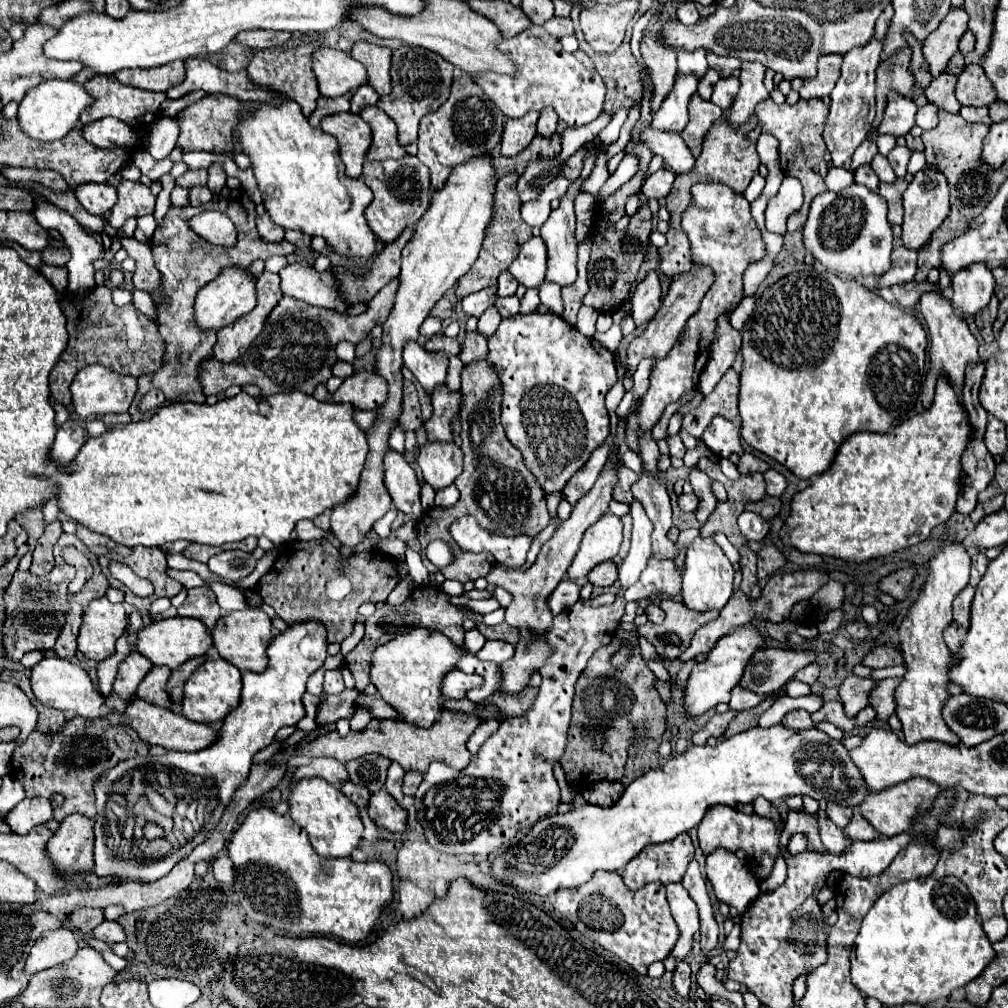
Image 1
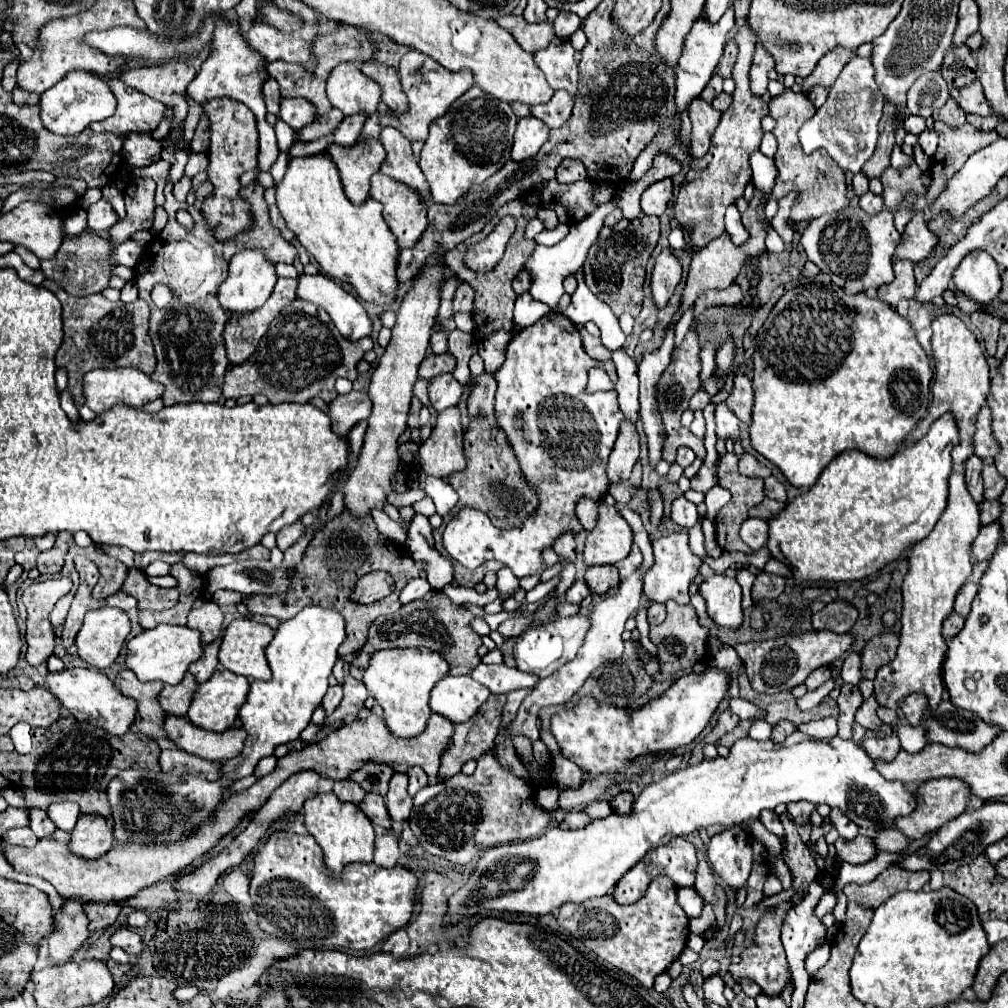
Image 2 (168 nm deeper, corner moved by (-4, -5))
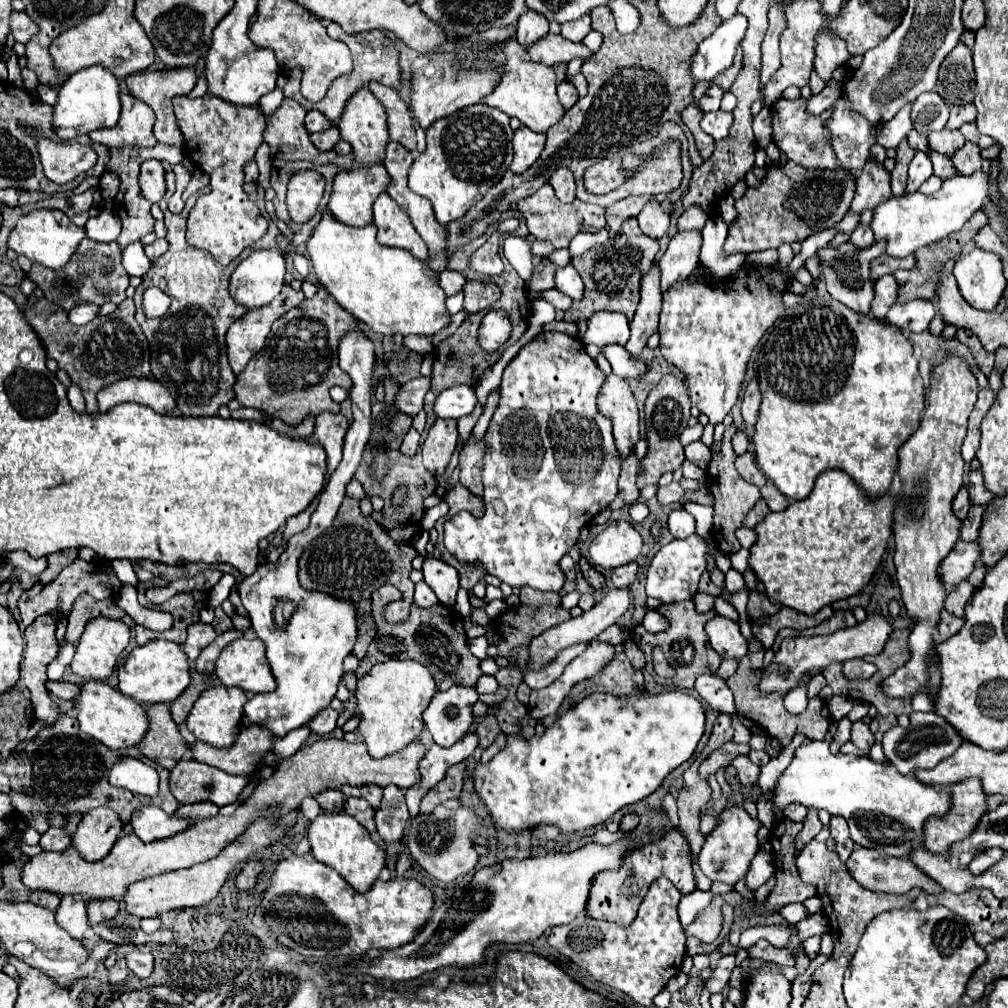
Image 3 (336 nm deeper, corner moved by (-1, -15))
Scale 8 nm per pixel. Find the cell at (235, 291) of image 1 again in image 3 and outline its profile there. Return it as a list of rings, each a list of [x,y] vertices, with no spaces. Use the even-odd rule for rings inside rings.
[[[277,250],[251,252],[231,274],[229,294],[247,310],[269,304],[281,290],[285,260]]]

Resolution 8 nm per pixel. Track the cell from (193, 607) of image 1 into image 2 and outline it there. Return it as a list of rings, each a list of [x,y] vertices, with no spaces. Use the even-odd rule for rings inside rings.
[[[206,602],[200,608],[190,610],[190,614],[188,614],[188,626],[192,626],[192,630],[200,632],[202,644],[208,644],[216,636],[220,636],[222,620],[224,620],[224,614],[214,602]]]

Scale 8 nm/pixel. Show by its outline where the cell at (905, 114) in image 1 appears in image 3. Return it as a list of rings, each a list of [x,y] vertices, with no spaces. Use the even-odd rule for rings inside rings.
[[[911,130],[907,136],[907,142],[913,150],[927,150],[927,138],[923,134],[919,134],[917,130]]]

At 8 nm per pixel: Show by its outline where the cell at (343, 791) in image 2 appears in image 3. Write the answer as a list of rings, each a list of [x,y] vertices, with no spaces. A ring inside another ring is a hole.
[[[327,790],[327,792],[321,792],[315,800],[319,802],[321,810],[325,810],[325,812],[341,812],[345,794],[341,794],[339,790]]]

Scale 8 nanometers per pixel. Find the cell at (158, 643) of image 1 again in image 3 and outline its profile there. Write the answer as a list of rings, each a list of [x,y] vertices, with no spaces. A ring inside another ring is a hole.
[[[153,640],[145,646],[137,646],[129,652],[125,662],[119,666],[119,690],[125,696],[131,696],[133,700],[141,704],[153,704],[153,702],[171,702],[175,700],[191,682],[189,678],[189,660],[183,654],[183,646],[169,640]]]

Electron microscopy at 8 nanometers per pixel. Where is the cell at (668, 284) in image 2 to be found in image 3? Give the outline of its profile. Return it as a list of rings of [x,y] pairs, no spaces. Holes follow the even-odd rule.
[[[699,230],[677,232],[671,238],[669,248],[665,250],[665,254],[659,260],[663,292],[667,292],[673,284],[683,282],[695,270],[695,266],[699,264],[699,260],[697,260],[699,248],[701,248],[701,232]]]

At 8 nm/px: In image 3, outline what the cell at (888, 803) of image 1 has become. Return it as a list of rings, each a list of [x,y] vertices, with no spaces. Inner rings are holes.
[[[975,778],[957,782],[955,786],[951,786],[949,788],[949,796],[951,796],[951,808],[949,808],[949,812],[945,816],[931,816],[925,822],[925,840],[923,840],[923,844],[933,854],[943,854],[943,852],[947,852],[947,848],[953,842],[959,842],[965,836],[969,836],[973,832],[973,828],[977,826],[979,818],[983,816],[983,812],[987,810],[985,808],[985,798],[987,796],[981,792],[981,782],[975,780]]]

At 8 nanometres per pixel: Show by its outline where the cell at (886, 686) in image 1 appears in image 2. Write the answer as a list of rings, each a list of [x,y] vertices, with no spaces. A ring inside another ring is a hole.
[[[870,696],[870,698],[864,700],[862,706],[858,708],[858,712],[856,712],[856,722],[858,722],[862,728],[866,728],[866,730],[876,732],[876,730],[882,726],[880,718],[876,716],[876,710],[878,710],[878,702],[876,702],[874,696]]]

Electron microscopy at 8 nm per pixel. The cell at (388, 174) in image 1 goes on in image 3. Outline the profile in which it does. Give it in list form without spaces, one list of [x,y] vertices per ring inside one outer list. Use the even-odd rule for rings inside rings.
[[[383,192],[373,204],[373,222],[377,226],[377,240],[385,246],[405,248],[415,258],[427,260],[427,244],[413,228],[409,216],[397,206],[397,202]]]

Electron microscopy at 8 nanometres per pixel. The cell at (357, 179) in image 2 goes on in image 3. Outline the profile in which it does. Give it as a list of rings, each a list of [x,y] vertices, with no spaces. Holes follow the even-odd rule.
[[[383,164],[343,170],[333,180],[333,192],[327,208],[343,224],[365,226],[373,220],[371,206],[375,198],[385,192],[387,184],[389,174]]]

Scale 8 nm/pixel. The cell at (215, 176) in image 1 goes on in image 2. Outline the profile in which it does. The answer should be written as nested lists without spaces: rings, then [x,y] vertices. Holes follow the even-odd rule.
[[[212,98],[204,102],[204,114],[210,120],[210,148],[208,148],[208,180],[214,184],[214,192],[202,204],[202,216],[206,220],[208,230],[214,234],[218,242],[228,242],[238,234],[252,228],[252,208],[247,203],[247,216],[242,212],[242,198],[240,197],[240,176],[246,170],[256,168],[258,156],[258,128],[256,116],[248,106],[230,100],[230,98]]]

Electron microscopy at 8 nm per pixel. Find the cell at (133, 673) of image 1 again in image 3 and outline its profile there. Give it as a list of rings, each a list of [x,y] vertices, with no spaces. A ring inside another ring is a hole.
[[[151,704],[147,706],[147,716],[149,732],[145,734],[145,740],[137,746],[149,760],[155,760],[163,768],[173,768],[187,752],[187,744],[169,714],[169,706]]]

